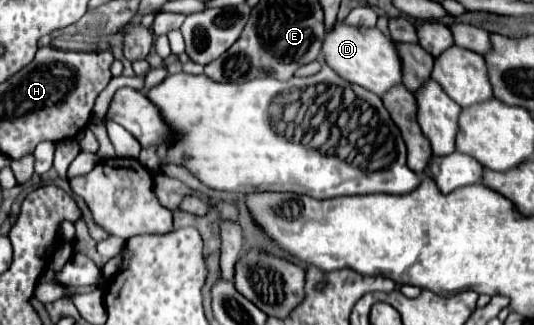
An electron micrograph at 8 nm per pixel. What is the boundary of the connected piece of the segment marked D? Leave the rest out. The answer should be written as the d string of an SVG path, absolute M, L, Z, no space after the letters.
M337 22L333 30L325 34L323 52L325 64L333 68L343 80L363 86L377 96L383 96L389 88L401 84L401 60L391 42L391 38L383 36L377 28L355 28L349 24Z

